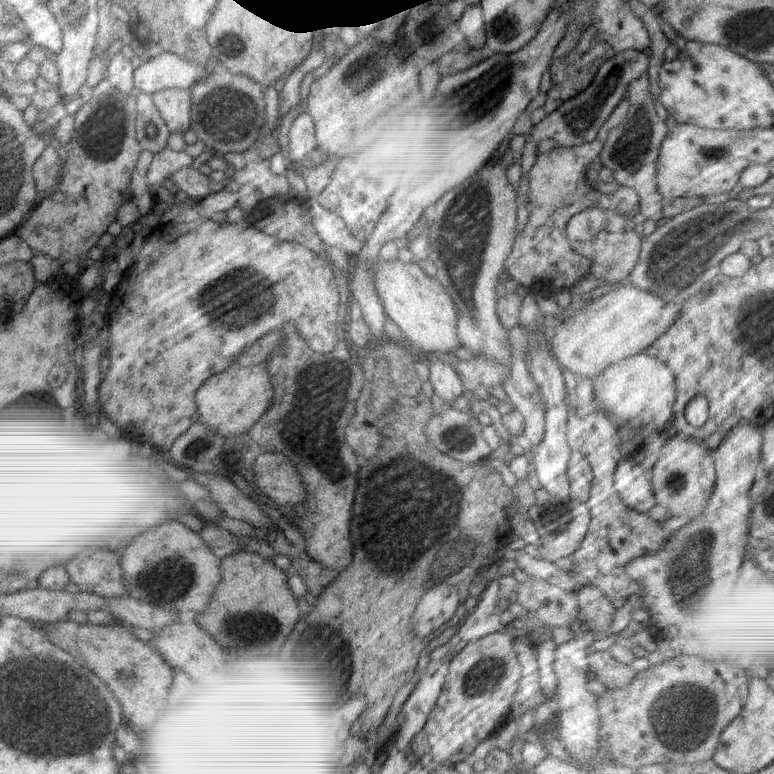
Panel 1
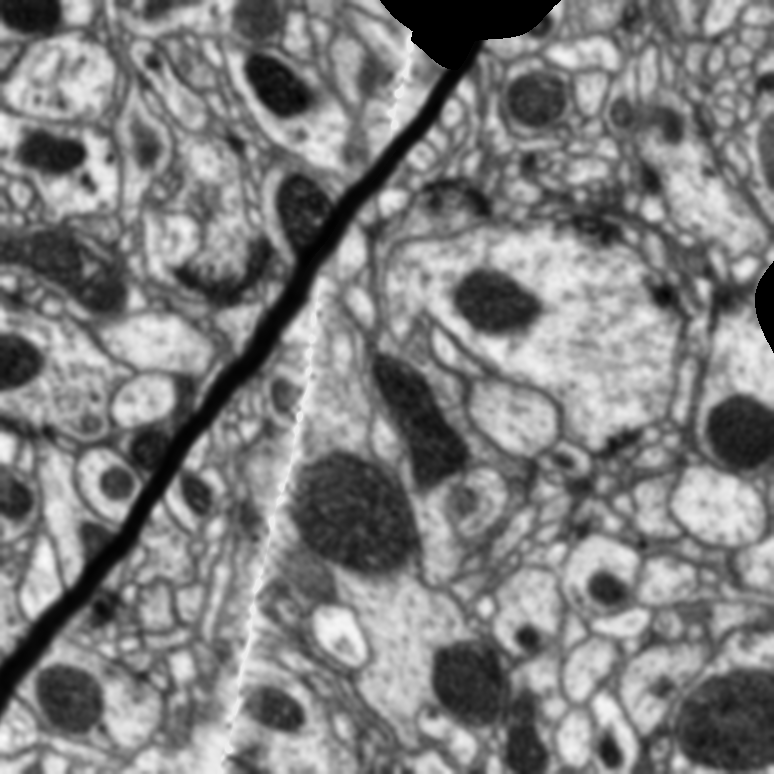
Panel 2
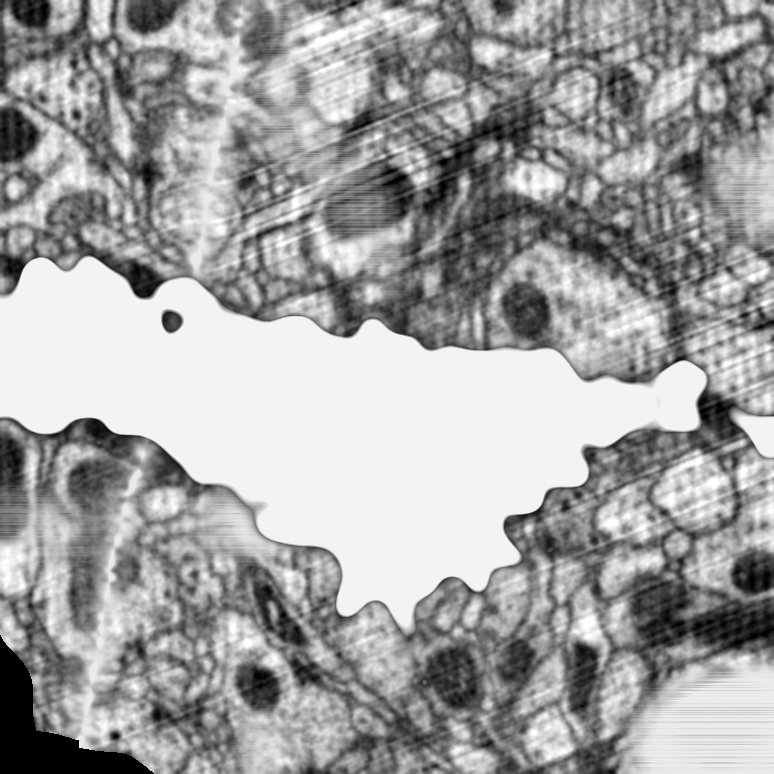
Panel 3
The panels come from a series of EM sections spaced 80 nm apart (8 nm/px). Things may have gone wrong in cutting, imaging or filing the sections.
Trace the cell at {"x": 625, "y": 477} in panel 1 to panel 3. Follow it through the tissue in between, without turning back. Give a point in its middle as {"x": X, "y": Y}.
{"x": 162, "y": 504}

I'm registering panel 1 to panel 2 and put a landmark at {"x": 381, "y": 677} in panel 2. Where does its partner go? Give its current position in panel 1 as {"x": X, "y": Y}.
{"x": 399, "y": 649}

